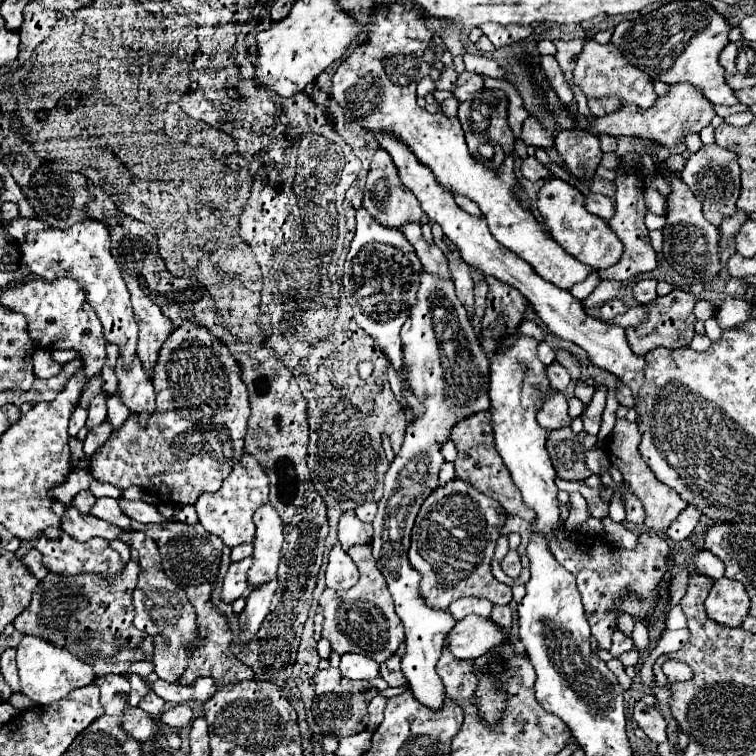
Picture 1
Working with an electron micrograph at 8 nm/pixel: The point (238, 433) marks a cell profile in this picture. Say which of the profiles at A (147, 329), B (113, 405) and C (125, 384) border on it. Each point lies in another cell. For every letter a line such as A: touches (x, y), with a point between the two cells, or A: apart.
A: touches (158, 354)
B: touches (123, 424)
C: touches (155, 397)

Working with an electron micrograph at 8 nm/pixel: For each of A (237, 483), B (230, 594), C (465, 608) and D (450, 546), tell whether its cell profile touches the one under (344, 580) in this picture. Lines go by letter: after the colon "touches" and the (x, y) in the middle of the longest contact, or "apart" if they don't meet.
A: apart
B: apart
C: apart
D: apart

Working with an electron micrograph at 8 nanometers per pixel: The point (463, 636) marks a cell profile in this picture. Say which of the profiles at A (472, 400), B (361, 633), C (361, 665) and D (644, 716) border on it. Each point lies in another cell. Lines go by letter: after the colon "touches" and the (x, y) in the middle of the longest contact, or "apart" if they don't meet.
A: touches (448, 632)
B: apart
C: apart
D: apart

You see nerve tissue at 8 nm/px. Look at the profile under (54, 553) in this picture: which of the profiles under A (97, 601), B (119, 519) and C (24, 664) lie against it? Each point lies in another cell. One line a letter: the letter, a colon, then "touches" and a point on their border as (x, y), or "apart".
A: touches (88, 574)
B: apart
C: apart

